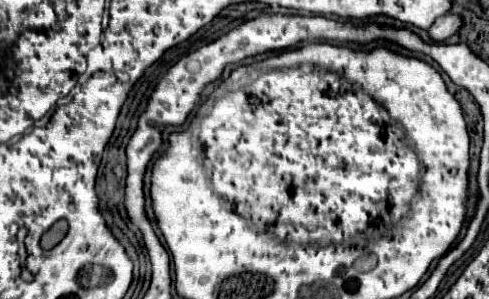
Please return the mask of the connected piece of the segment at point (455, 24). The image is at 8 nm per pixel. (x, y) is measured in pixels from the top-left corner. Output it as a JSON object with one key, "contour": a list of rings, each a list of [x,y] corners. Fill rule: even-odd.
{"contour":[[[443,15],[443,17],[437,17],[437,21],[429,27],[429,37],[435,43],[441,43],[447,37],[451,37],[455,31],[459,31],[459,27],[461,27],[461,17],[457,17],[457,15]]]}

